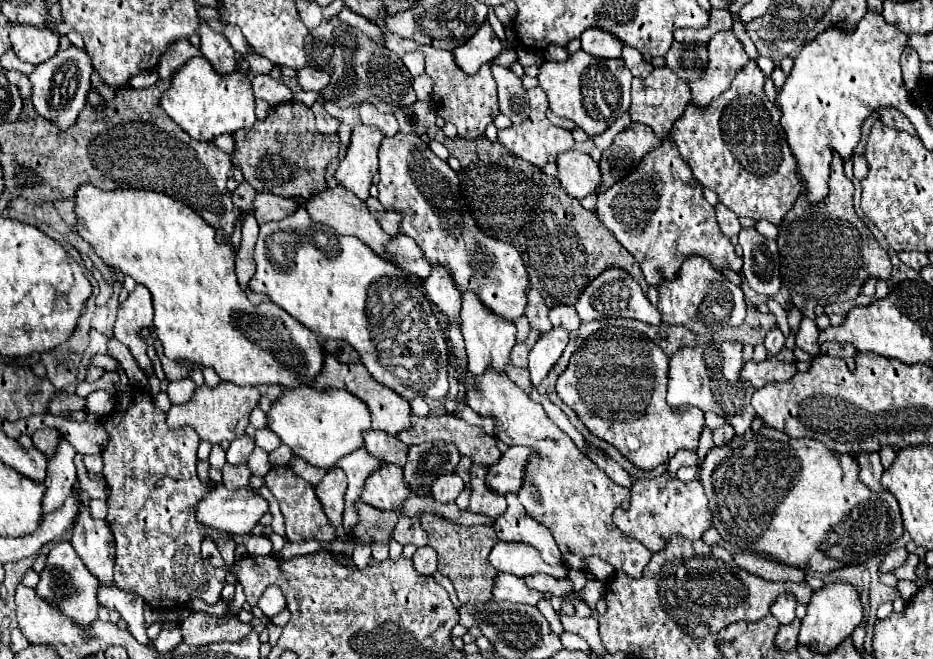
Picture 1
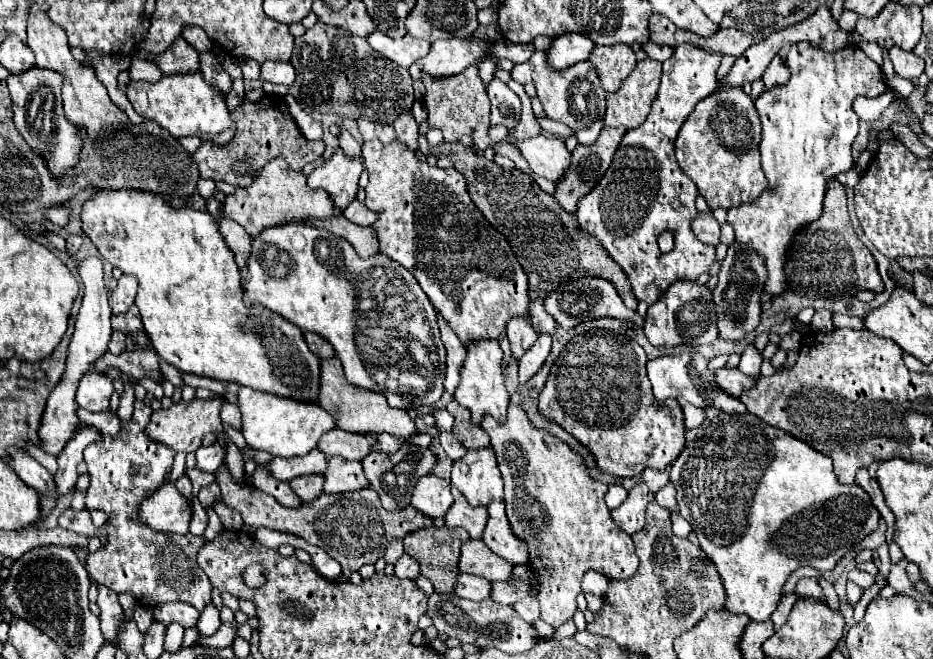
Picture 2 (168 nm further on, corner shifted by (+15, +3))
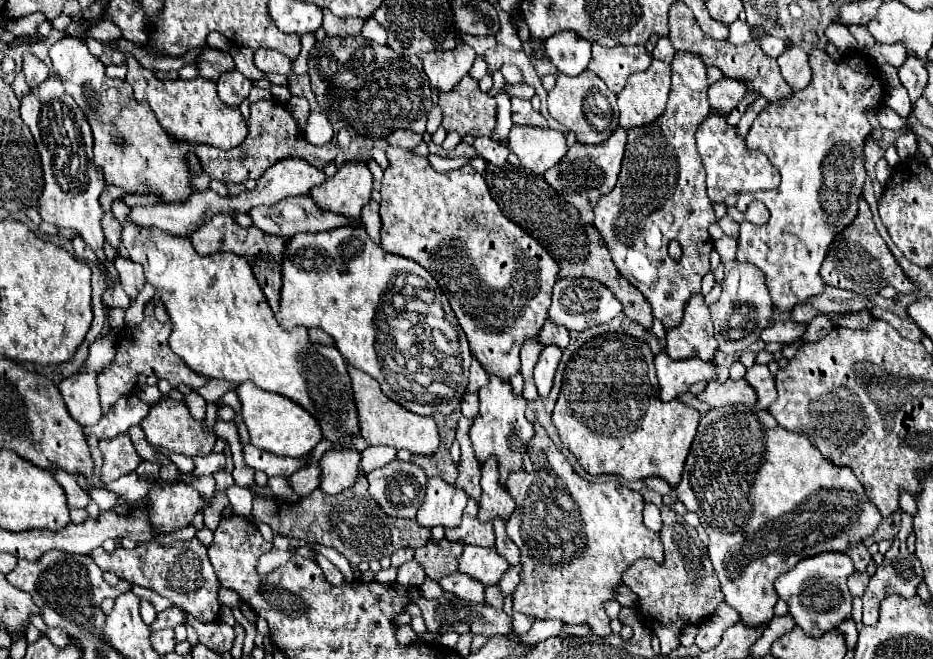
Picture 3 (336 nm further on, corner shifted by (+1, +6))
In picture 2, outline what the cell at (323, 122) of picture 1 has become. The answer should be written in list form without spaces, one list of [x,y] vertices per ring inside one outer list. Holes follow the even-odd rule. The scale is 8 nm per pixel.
[[[341,130],[341,136],[339,136],[339,142],[341,142],[341,148],[343,152],[349,156],[349,158],[359,158],[363,162],[363,156],[361,156],[361,146],[359,142],[345,130]]]

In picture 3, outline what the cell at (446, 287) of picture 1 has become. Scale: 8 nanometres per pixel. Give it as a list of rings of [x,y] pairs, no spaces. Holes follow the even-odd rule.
[[[473,357],[473,359],[471,359],[471,369],[469,369],[469,385],[467,385],[467,391],[477,393],[485,383],[487,383],[487,371],[485,371],[483,365]]]

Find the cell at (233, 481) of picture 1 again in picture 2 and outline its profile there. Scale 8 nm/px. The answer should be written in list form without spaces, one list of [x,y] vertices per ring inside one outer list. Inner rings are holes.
[[[227,468],[217,470],[223,502],[243,516],[245,526],[251,530],[269,528],[287,534],[295,534],[313,546],[323,548],[341,568],[359,570],[365,564],[375,564],[385,554],[385,546],[393,540],[403,540],[405,534],[433,526],[433,520],[419,514],[411,506],[401,512],[385,512],[375,490],[355,490],[343,494],[321,494],[313,502],[303,502],[299,508],[285,508],[273,496],[257,490],[251,484],[237,484]]]

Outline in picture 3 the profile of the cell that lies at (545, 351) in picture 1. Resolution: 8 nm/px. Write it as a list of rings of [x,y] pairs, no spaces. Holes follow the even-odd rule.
[[[547,345],[541,355],[539,355],[539,361],[535,365],[535,385],[537,385],[537,391],[539,395],[547,395],[549,389],[551,389],[551,383],[553,383],[553,375],[555,375],[555,369],[559,365],[559,359],[561,359],[561,349],[557,345]]]

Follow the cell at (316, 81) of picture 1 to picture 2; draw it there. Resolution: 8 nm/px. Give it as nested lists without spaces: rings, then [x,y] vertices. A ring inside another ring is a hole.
[[[267,60],[261,62],[261,78],[271,82],[271,84],[293,84],[295,82],[295,70],[289,62],[277,62],[277,60]]]

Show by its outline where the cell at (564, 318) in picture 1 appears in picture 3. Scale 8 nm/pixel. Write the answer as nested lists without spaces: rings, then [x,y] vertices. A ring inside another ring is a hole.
[[[545,321],[543,329],[539,331],[539,341],[543,345],[559,345],[561,349],[565,349],[569,343],[569,331],[563,325],[557,325],[553,321]]]

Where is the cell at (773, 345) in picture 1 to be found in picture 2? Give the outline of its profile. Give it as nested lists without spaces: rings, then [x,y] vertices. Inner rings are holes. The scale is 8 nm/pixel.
[[[747,346],[745,352],[741,354],[741,362],[739,362],[739,370],[745,374],[745,376],[751,376],[751,378],[757,378],[759,376],[759,368],[761,368],[761,352],[755,348],[755,346]]]

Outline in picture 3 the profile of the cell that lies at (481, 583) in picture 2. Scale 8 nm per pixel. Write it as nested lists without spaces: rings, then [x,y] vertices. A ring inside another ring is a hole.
[[[465,573],[449,575],[447,579],[441,579],[439,585],[443,587],[443,591],[455,593],[457,597],[467,599],[471,603],[483,603],[485,601],[485,585],[479,583],[479,581],[475,581],[475,579],[471,579]]]

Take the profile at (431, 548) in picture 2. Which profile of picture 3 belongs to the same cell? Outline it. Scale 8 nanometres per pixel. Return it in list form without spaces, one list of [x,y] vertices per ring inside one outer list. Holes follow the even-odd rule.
[[[431,539],[425,547],[415,549],[415,561],[425,569],[427,577],[439,581],[447,575],[457,573],[457,561],[463,549],[465,549],[463,541],[459,543],[449,539],[441,539],[441,541]]]

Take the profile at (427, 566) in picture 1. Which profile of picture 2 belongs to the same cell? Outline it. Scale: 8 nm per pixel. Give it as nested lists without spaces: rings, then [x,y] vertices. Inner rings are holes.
[[[403,554],[397,562],[395,562],[395,576],[397,578],[409,578],[409,580],[415,580],[419,576],[419,566],[417,566],[417,560]]]

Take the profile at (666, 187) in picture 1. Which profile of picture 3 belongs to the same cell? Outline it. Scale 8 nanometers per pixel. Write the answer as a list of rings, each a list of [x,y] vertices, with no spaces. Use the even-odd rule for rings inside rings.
[[[683,51],[675,55],[671,69],[673,69],[673,79],[671,79],[671,91],[665,113],[655,123],[649,123],[647,127],[635,127],[629,131],[629,141],[625,147],[625,159],[617,185],[611,193],[603,195],[595,205],[595,227],[601,233],[603,241],[607,243],[619,273],[625,279],[629,279],[629,283],[633,283],[647,297],[647,301],[653,307],[653,315],[665,327],[677,325],[683,317],[683,307],[687,299],[701,291],[701,279],[711,269],[709,255],[713,251],[713,241],[707,229],[711,223],[717,221],[713,205],[707,199],[703,165],[699,153],[695,151],[697,125],[711,111],[707,97],[709,91],[707,67],[699,55]],[[671,239],[677,239],[681,243],[683,255],[679,261],[671,259],[667,253]]]

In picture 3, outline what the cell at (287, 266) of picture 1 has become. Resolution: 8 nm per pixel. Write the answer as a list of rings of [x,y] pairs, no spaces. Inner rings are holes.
[[[359,227],[293,235],[285,245],[285,255],[287,257],[283,257],[281,263],[283,285],[279,313],[275,315],[283,329],[297,325],[323,329],[335,339],[337,349],[349,365],[371,375],[389,399],[401,403],[413,413],[445,415],[459,407],[467,389],[471,351],[445,293],[429,271],[407,257],[383,251],[371,241],[367,231]]]

